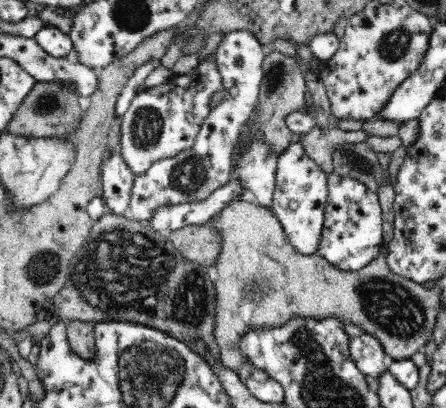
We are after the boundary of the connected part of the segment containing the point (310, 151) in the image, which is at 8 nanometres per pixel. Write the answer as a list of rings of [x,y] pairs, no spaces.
[[[318,127],[305,134],[298,136],[300,141],[303,143],[307,154],[323,169],[323,171],[331,175],[333,174],[333,165],[331,159],[331,150],[333,150],[333,144],[337,142],[361,142],[365,141],[367,137],[366,132],[345,132],[345,130],[335,129],[331,127],[329,132],[324,133]]]

